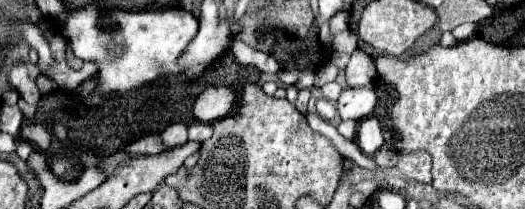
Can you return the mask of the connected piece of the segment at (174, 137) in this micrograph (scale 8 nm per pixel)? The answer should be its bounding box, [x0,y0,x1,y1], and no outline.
[157,124,187,146]

